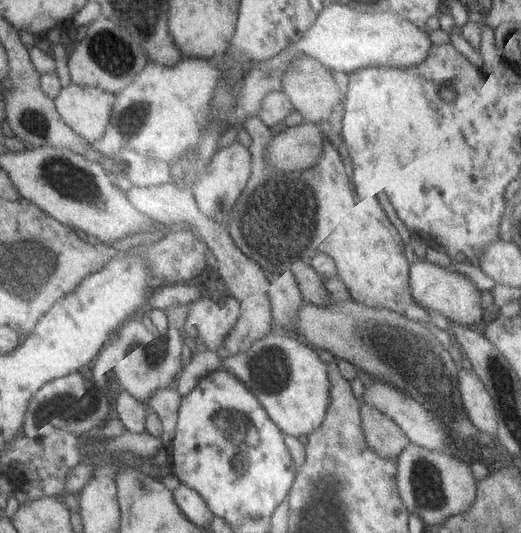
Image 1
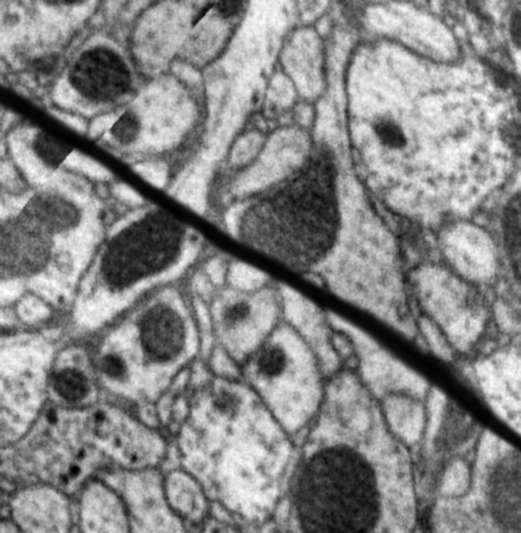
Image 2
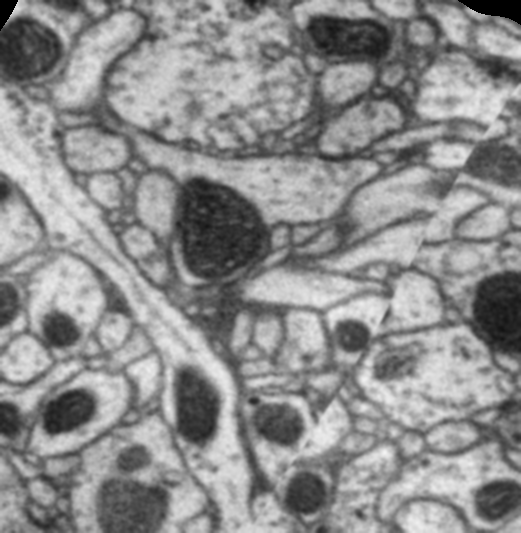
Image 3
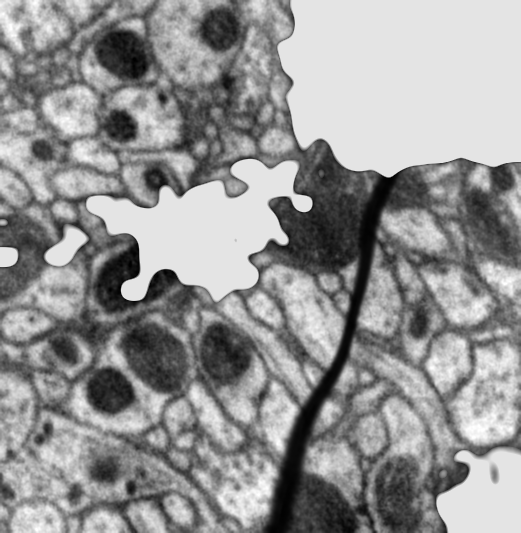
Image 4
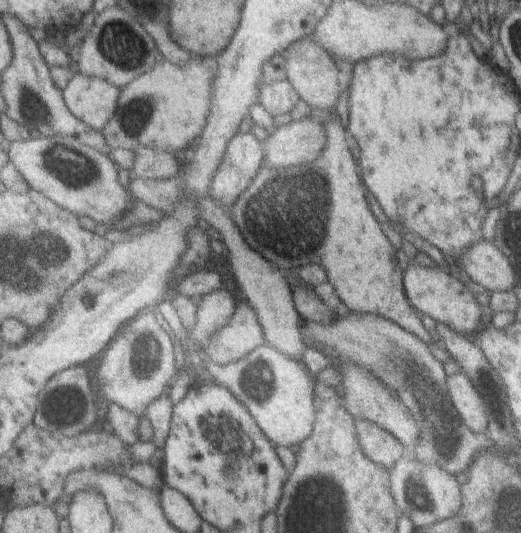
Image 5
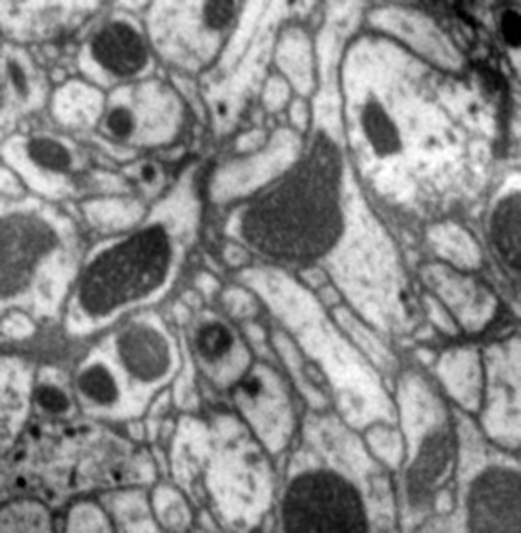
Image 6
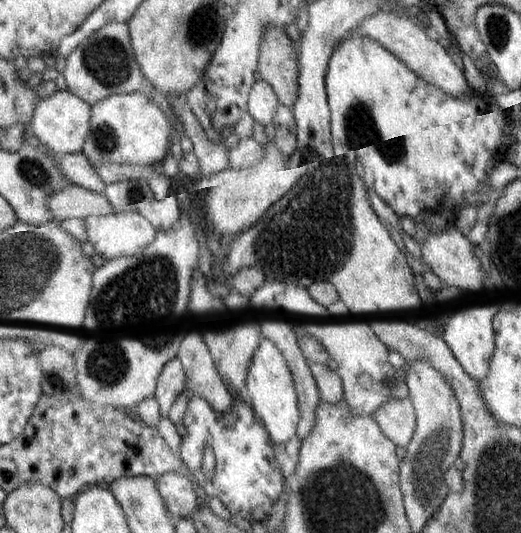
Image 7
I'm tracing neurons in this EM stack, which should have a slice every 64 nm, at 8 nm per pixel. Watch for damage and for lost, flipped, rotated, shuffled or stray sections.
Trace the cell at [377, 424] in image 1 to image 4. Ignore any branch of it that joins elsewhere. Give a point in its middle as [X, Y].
[368, 435]

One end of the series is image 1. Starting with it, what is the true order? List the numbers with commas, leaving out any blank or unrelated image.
1, 5, 3, 2, 6, 7, 4

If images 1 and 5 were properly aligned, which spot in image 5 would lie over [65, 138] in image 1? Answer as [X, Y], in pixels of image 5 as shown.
[74, 130]

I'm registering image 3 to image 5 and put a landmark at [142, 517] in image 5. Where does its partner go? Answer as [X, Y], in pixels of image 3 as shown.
[442, 471]

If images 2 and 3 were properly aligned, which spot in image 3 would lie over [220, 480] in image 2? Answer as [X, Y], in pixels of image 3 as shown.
[451, 402]

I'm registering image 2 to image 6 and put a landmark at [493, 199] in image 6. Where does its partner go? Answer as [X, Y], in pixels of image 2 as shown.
[500, 192]

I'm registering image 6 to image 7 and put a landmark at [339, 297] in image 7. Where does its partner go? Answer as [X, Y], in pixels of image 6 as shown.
[329, 281]

